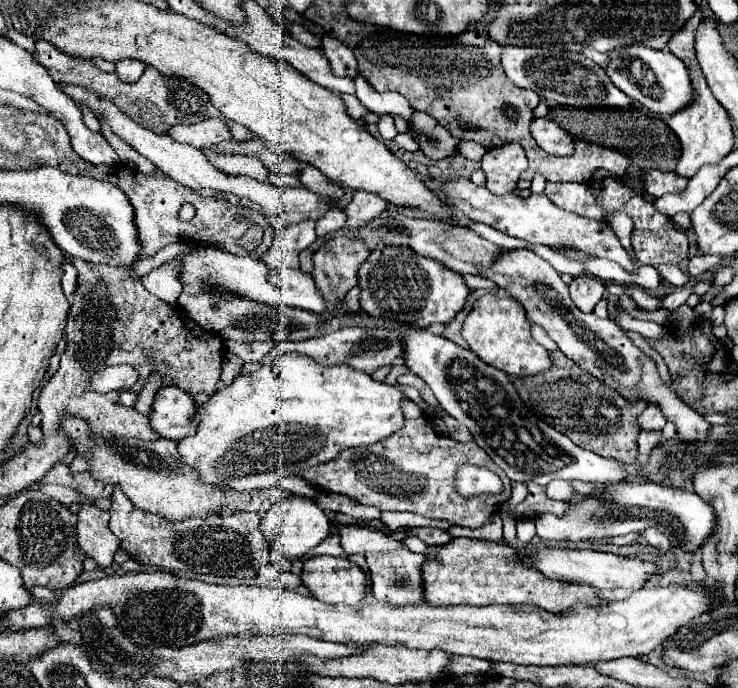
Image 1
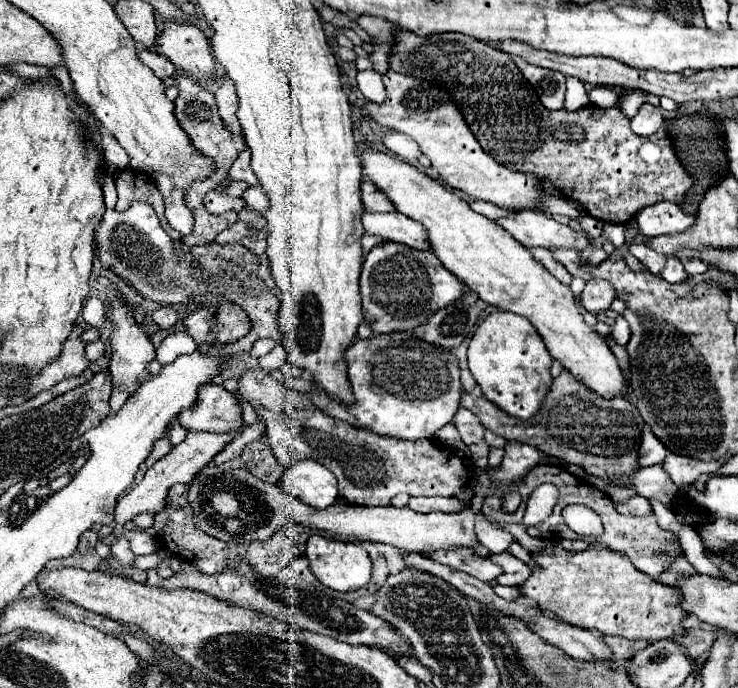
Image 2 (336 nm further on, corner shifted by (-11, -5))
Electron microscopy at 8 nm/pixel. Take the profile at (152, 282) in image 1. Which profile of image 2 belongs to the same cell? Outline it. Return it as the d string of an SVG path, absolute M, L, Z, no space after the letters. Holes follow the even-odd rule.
M163 306L163 308L159 308L159 310L153 314L153 320L155 320L155 324L161 326L163 330L169 330L173 324L177 324L179 316L177 316L175 308L171 308L171 306Z

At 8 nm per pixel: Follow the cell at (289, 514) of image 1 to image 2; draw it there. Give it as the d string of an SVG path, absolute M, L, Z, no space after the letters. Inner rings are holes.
M295 462L283 472L279 484L311 508L327 508L337 500L337 478L319 462Z

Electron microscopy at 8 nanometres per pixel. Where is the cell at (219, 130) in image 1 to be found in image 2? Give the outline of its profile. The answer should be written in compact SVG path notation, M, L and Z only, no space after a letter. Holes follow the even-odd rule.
M227 78L227 82L223 82L223 86L219 86L219 90L215 92L215 100L219 106L219 114L225 122L225 126L233 132L233 134L241 134L241 124L237 120L237 94L235 94L235 84L231 82L231 78Z

